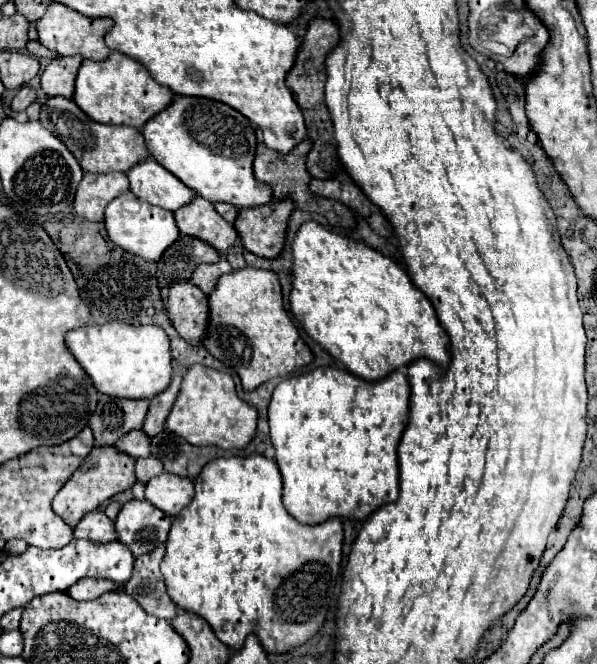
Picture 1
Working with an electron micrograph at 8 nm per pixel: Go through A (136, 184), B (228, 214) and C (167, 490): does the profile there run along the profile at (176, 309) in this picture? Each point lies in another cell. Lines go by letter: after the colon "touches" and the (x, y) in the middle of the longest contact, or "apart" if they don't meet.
A: apart
B: apart
C: apart

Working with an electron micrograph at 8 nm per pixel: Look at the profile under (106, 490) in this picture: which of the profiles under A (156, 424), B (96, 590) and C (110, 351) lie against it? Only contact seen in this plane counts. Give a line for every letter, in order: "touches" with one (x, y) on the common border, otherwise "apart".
A: apart
B: apart
C: apart

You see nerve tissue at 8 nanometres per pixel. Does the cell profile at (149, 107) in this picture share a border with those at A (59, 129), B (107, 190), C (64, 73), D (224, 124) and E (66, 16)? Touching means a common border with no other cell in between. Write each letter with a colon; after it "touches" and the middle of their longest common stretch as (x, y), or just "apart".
A: touches (102, 122)
B: apart
C: touches (75, 78)
D: touches (158, 113)
E: touches (98, 60)

